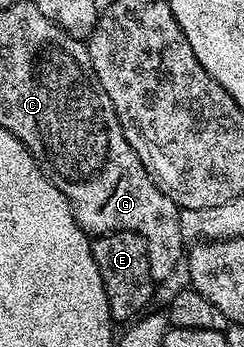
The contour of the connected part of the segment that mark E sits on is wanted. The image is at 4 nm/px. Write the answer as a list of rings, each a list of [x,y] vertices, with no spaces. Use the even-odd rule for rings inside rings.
[[[131,231],[109,232],[106,235],[96,236],[91,246],[95,265],[99,269],[99,277],[103,277],[103,289],[107,293],[109,314],[117,321],[136,320],[149,307],[147,305],[152,301],[153,289],[155,289],[144,237]]]

